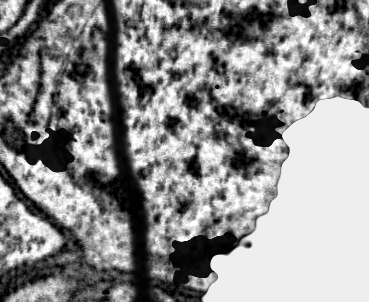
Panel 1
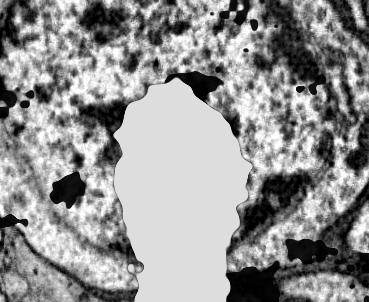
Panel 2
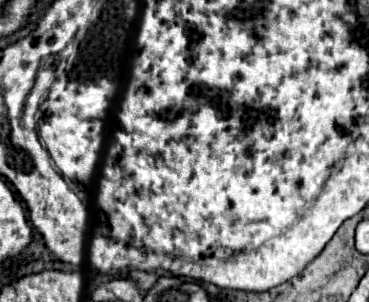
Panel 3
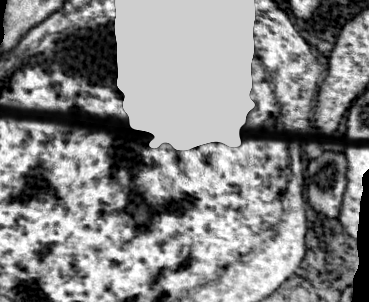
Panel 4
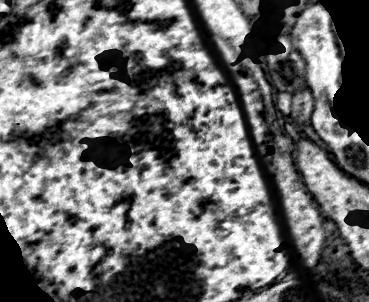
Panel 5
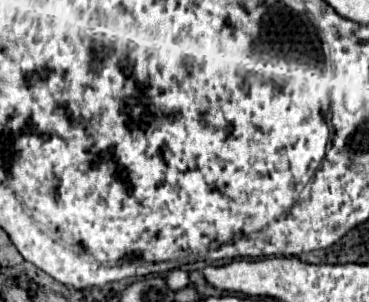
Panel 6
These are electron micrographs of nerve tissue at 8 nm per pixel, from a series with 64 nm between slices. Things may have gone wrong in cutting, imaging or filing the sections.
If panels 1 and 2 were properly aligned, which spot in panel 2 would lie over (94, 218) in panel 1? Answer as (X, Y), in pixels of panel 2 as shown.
(295, 219)

